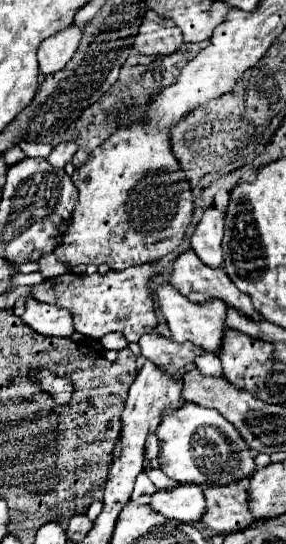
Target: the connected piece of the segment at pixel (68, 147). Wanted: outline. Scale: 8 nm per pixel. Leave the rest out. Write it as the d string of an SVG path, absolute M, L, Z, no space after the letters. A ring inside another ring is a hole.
M64 141L64 143L58 143L54 149L52 149L52 153L46 157L46 161L50 163L50 165L54 165L54 167L64 167L70 159L72 159L72 155L76 153L76 143L74 141Z

